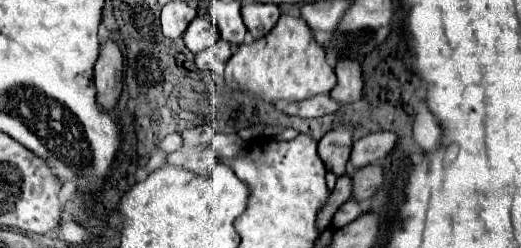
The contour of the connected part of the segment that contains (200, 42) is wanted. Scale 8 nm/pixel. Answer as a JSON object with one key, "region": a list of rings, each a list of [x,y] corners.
{"region":[[[203,16],[193,18],[193,22],[189,24],[189,28],[183,32],[185,46],[187,46],[193,54],[203,52],[205,48],[213,46],[217,38],[219,38],[219,32],[217,32],[215,24],[213,24],[209,18],[203,18]]]}

